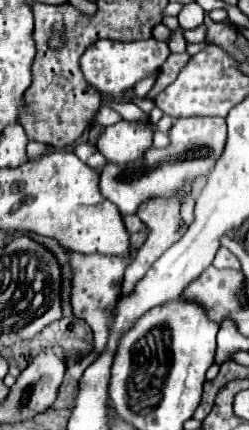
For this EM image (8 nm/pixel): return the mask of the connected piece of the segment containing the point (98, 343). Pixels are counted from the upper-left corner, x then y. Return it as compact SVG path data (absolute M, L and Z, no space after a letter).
M131 234L131 252L125 258L109 258L109 256L83 256L77 252L69 250L71 256L71 266L73 266L73 286L71 286L71 304L73 304L73 312L87 320L87 324L93 330L95 336L95 346L93 352L89 356L80 358L72 366L67 368L69 375L73 380L80 380L86 368L97 358L97 354L105 348L107 342L107 312L111 312L111 304L115 304L115 300L121 296L121 282L123 282L123 272L127 268L127 264L133 258L133 252L137 252L137 248L145 242L145 236L135 236Z

